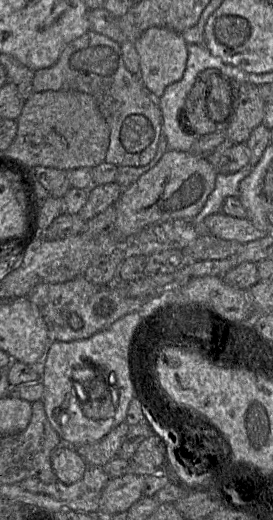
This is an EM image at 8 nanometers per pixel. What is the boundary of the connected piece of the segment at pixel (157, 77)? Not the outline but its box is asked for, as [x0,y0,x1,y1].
[134,27,188,99]

